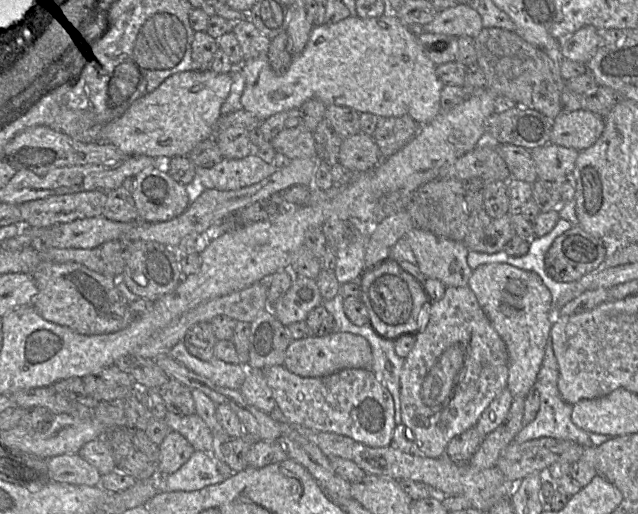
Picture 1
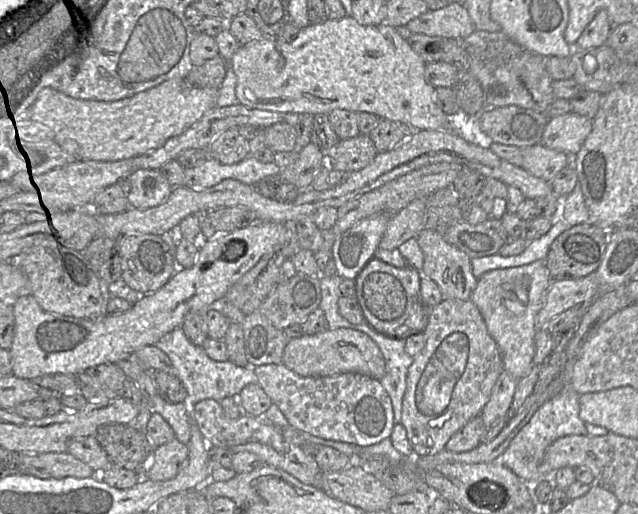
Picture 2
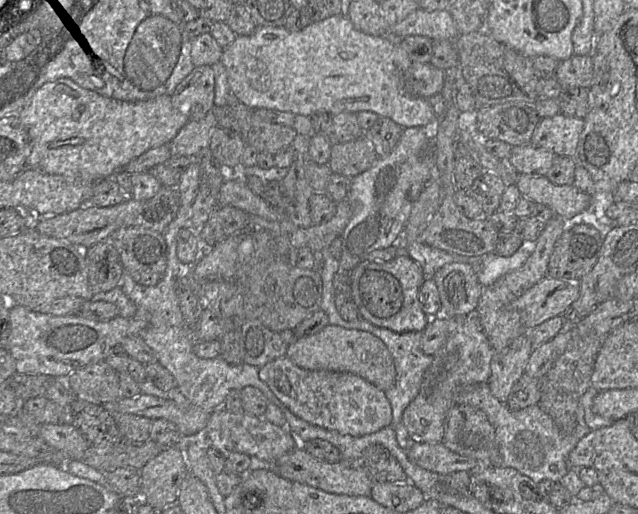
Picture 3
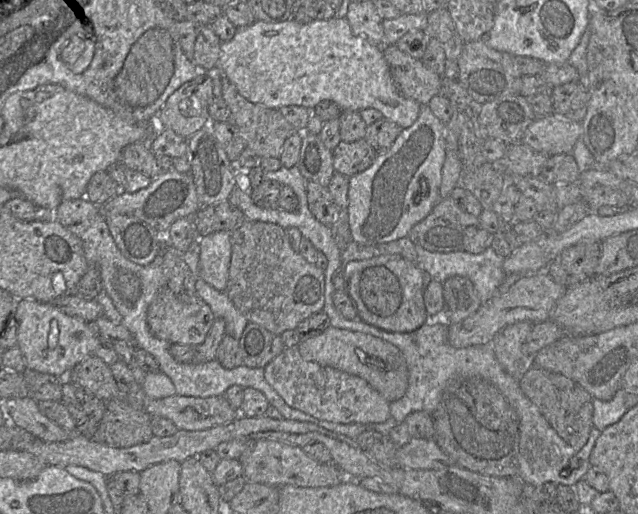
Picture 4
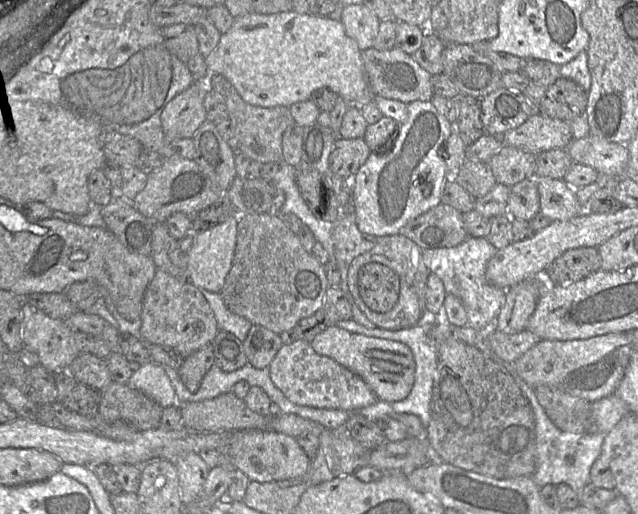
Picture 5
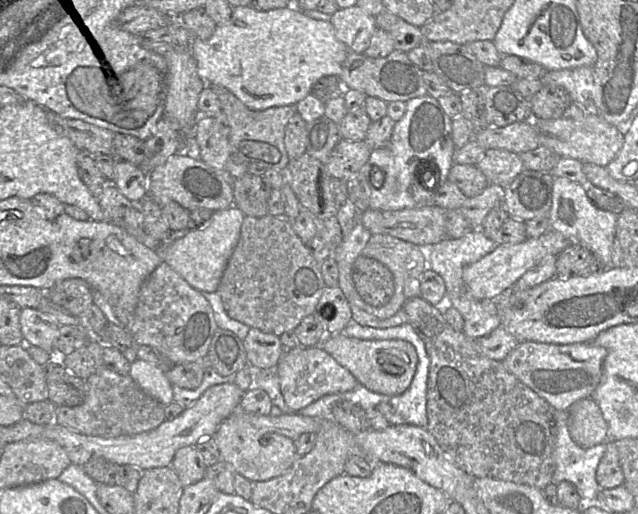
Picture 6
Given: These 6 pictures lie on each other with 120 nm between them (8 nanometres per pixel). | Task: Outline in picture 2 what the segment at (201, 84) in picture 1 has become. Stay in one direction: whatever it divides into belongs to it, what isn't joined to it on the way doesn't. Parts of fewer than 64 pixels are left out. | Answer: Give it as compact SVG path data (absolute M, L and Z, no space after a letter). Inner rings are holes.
M177 78L166 80L155 87L135 94L132 97L113 102L75 99L55 89L47 88L39 94L34 105L32 106L32 118L33 120L48 127L52 131L56 142L64 151L71 155L75 161L116 162L141 156L162 147L169 138L177 136L184 132L187 128L198 121L207 111L216 106L217 97L218 89L216 88L187 87L184 84L184 79Z

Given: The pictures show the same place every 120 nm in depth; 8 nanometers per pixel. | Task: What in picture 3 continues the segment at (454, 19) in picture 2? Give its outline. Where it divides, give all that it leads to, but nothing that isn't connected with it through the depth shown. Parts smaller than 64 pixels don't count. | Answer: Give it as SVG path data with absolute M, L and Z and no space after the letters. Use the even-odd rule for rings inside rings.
M448 9L426 11L415 10L401 22L390 27L399 37L421 35L434 40L453 40L458 36L454 20Z

